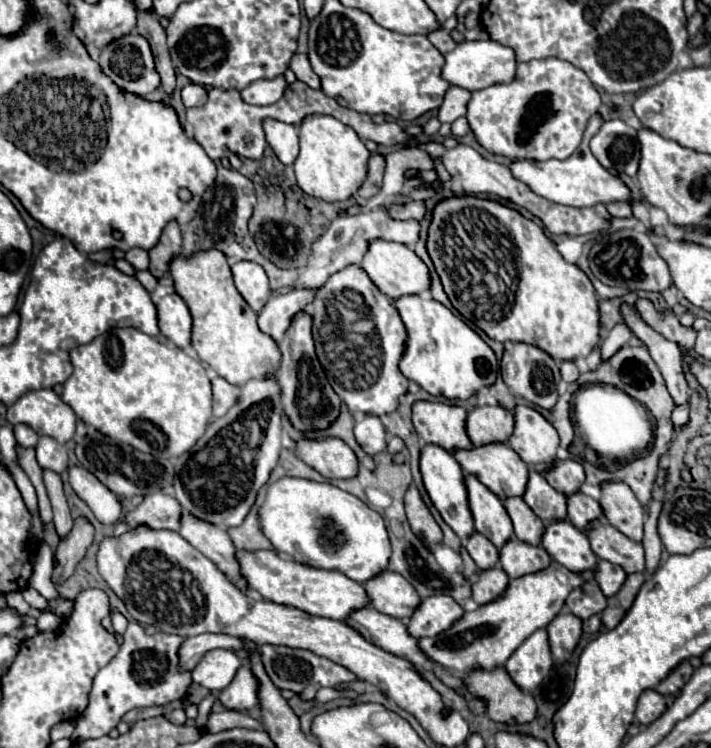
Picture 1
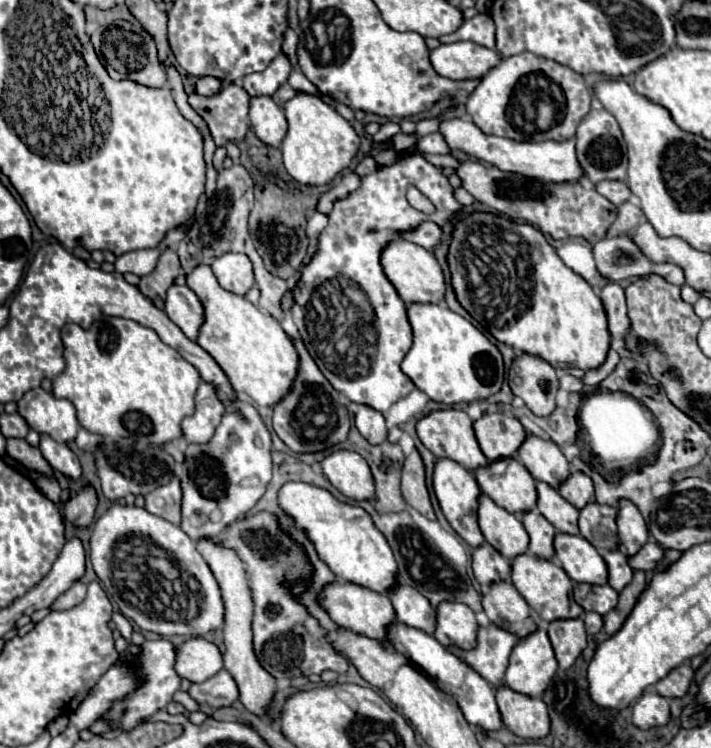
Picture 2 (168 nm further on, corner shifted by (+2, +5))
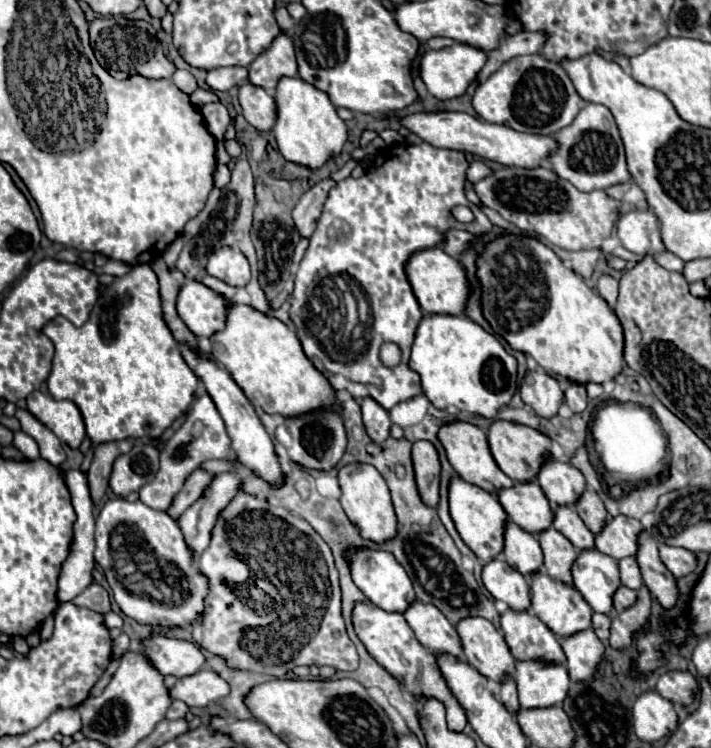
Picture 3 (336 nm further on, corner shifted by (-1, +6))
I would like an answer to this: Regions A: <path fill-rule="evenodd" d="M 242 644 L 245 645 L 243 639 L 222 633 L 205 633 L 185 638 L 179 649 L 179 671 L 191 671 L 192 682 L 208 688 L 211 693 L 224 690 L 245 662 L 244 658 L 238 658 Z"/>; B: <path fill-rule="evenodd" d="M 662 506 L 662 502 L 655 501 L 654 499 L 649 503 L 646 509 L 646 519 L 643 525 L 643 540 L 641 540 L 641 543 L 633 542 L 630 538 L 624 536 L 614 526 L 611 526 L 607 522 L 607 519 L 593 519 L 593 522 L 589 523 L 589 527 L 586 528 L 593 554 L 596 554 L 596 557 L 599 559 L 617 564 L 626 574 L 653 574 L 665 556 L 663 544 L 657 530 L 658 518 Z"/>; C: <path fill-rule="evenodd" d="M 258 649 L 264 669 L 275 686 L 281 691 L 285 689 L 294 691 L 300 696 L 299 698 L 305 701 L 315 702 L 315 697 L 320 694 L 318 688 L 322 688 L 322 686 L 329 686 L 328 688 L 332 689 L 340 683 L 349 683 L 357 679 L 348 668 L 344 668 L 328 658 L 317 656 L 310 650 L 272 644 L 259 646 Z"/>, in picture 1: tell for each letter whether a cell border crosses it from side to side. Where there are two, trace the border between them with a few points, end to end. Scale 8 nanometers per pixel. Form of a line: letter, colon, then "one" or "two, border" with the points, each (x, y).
A: two, border (238, 652), (222, 647), (210, 649), (195, 664), (191, 671)
B: two, border (641, 542), (644, 551), (644, 570), (646, 572)
C: one

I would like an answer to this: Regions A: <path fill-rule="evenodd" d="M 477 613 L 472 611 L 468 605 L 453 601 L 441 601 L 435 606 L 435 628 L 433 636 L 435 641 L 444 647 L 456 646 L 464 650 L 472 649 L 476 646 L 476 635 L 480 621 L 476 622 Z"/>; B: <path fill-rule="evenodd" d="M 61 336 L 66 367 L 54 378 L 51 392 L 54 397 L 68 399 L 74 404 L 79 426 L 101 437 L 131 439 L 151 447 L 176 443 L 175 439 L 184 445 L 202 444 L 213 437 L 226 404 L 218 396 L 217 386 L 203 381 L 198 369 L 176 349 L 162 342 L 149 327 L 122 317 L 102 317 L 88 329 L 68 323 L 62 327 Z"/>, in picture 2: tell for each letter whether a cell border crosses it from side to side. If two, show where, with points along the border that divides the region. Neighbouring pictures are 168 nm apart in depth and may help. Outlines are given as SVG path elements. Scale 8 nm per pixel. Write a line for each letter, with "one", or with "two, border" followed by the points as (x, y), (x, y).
A: one
B: two, border (203, 381), (195, 392), (193, 414), (180, 424), (182, 441)

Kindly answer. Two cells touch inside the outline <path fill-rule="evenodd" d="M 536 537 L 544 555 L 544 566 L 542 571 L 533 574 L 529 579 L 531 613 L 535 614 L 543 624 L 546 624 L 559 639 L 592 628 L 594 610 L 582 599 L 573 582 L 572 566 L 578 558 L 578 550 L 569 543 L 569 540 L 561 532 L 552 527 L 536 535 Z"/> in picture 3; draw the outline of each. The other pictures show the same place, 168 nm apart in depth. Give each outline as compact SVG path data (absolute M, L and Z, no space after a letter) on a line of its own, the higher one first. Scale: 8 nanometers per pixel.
M552 527L536 537L544 555L542 571L545 571L545 575L552 580L558 580L573 588L572 566L578 558L578 550L561 532Z
M539 571L537 574L533 574L529 581L531 587L530 611L543 624L546 624L556 634L557 638L567 638L573 636L573 634L577 634L577 632L592 628L594 610L591 609L589 604L586 604L575 587L570 588L558 580L552 580L552 578L545 575L545 571Z

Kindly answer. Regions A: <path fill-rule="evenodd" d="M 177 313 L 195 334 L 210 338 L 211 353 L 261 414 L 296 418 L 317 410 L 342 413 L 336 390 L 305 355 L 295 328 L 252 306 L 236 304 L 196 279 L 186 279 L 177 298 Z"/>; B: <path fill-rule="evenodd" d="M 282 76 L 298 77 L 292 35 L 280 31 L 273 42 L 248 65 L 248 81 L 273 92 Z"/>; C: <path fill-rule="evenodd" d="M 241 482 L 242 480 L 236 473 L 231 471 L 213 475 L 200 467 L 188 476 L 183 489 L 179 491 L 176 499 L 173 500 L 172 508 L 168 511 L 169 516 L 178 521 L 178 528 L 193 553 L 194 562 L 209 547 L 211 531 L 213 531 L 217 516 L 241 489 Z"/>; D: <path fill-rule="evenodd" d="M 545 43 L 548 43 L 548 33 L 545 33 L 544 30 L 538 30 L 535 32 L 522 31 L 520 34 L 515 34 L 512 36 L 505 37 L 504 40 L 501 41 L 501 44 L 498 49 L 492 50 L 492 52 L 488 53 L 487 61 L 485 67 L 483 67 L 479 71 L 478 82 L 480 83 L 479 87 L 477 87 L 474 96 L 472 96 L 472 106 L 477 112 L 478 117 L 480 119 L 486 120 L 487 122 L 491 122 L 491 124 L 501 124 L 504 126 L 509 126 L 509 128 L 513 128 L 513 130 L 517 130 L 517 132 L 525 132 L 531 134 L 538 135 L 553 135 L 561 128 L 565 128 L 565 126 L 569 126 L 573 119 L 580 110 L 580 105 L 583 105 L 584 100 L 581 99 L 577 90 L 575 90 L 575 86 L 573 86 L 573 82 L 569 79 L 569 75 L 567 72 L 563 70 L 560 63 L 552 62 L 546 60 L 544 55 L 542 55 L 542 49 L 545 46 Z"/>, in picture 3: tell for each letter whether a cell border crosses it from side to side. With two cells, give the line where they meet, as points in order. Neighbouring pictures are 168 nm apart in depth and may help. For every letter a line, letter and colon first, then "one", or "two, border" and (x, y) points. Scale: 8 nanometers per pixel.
A: two, border (232, 302), (227, 310), (224, 327), (210, 338)
B: one
C: two, border (214, 475), (200, 497), (178, 520)
D: two, border (541, 55), (535, 53), (514, 55), (480, 83)

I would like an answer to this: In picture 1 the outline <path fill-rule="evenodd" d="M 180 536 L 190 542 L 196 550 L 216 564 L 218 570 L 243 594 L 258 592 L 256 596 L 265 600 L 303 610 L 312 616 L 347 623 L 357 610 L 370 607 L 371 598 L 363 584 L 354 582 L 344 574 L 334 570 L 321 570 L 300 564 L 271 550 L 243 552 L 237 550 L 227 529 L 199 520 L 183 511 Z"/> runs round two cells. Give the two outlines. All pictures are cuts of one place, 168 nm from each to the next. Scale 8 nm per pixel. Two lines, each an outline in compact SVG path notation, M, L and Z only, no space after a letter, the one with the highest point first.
M183 511L179 534L203 556L214 562L218 570L238 590L246 595L252 594L252 589L248 587L248 582L241 574L240 564L236 559L236 545L228 535L227 529L199 520Z
M237 550L236 559L239 561L241 574L252 592L258 592L256 596L276 604L284 604L312 616L345 623L357 610L370 607L371 598L368 597L364 585L354 582L338 571L312 568L271 550Z

